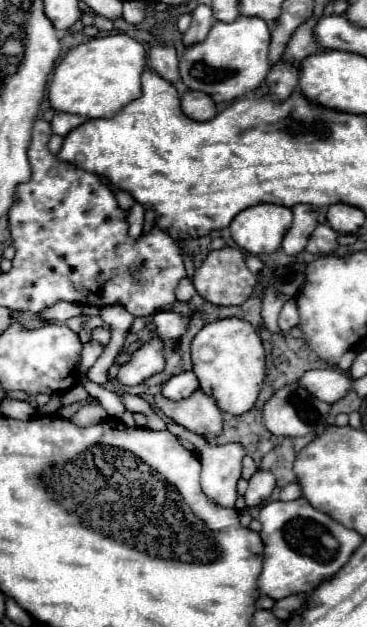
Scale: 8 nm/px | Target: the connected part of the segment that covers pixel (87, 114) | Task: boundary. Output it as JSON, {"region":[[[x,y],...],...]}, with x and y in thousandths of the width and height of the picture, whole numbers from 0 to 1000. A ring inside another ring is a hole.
{"region":[[[349,54],[251,61],[185,80],[147,108],[131,159],[153,179],[223,188],[300,188],[354,159],[381,156],[381,118],[398,108],[398,73]]]}

